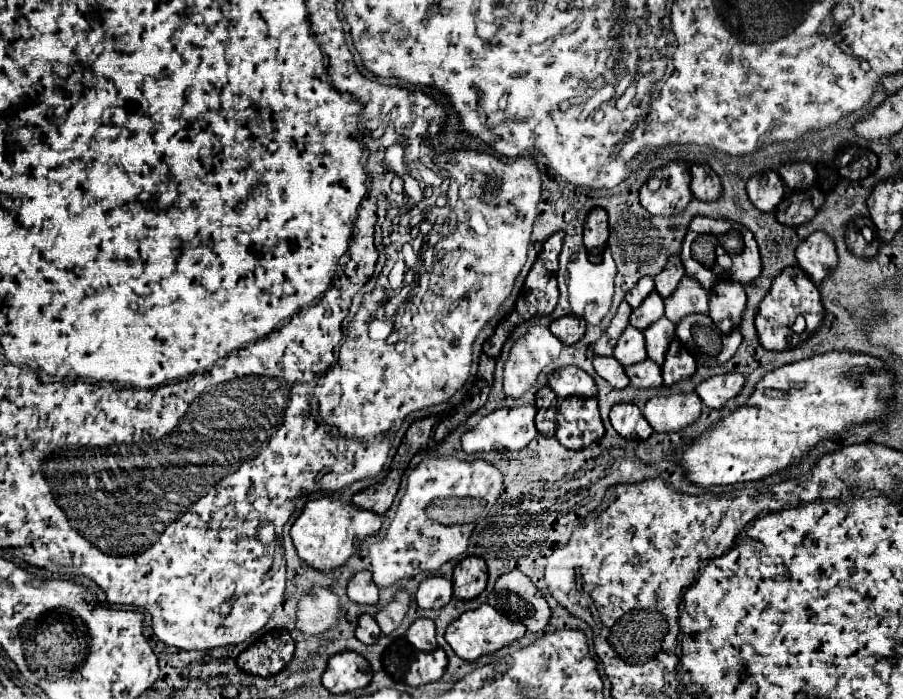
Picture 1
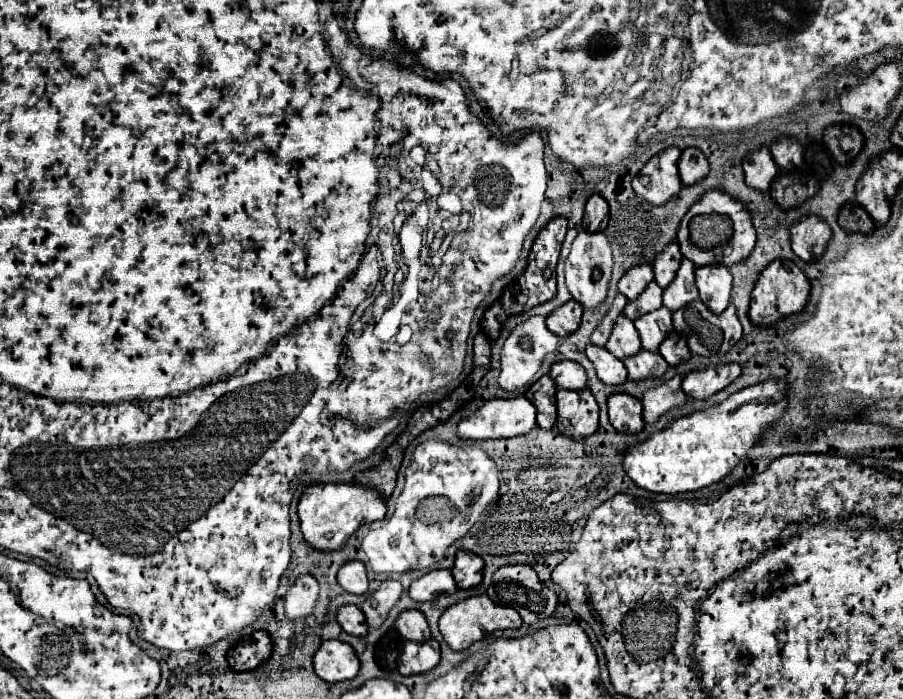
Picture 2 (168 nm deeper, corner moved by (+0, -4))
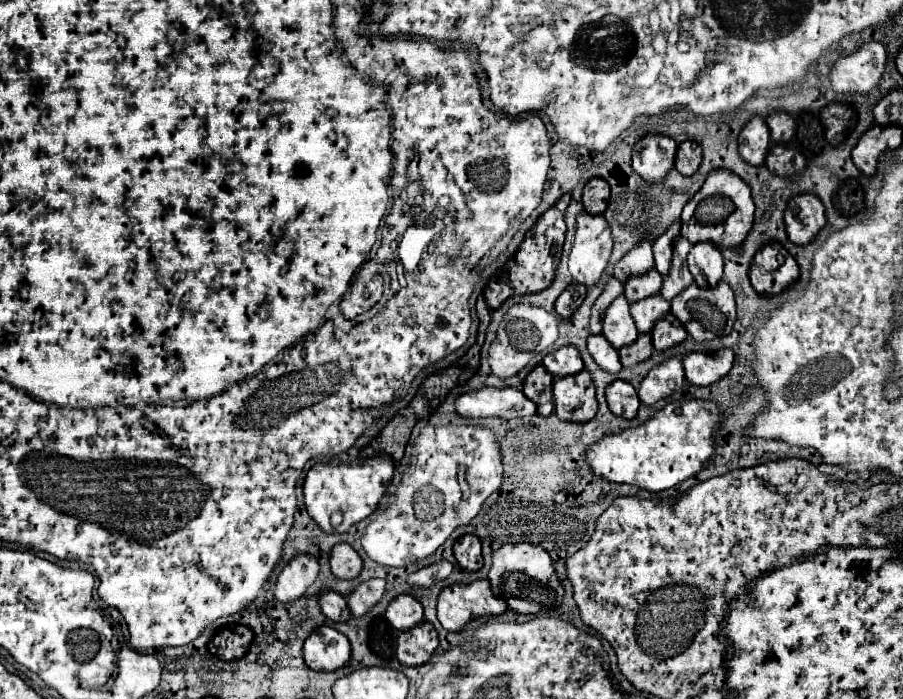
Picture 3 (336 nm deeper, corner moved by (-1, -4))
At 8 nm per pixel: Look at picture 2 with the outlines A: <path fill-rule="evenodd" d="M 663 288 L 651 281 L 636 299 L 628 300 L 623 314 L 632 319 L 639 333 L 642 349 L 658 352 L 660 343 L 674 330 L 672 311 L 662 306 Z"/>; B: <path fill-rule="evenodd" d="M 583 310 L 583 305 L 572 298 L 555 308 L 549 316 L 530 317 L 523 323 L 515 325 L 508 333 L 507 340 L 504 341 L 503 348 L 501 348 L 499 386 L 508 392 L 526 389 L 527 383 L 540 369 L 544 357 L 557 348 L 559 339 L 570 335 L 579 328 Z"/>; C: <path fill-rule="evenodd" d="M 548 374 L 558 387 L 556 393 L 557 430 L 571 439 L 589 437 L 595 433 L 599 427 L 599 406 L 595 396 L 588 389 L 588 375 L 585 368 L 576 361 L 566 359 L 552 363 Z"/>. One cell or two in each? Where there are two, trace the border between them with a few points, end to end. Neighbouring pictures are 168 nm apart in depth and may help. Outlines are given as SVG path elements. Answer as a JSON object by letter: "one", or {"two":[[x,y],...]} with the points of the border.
{"A":{"two":[[661,306],[649,312],[644,312],[633,320]]},"B":{"two":[[546,316],[546,326],[559,338]]},"C":{"two":[[587,387],[585,386],[578,390],[558,388]]}}

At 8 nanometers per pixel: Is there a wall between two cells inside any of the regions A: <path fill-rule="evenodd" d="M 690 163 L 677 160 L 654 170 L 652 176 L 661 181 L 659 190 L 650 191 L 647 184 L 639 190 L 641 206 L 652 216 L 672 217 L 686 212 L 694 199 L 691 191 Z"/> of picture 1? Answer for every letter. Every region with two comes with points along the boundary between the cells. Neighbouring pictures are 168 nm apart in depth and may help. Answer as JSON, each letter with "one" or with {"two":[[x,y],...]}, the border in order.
{"A":"one"}

